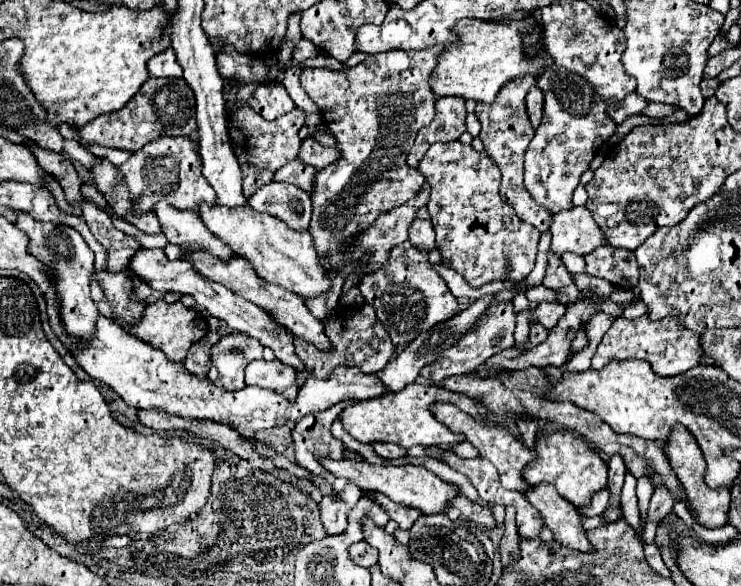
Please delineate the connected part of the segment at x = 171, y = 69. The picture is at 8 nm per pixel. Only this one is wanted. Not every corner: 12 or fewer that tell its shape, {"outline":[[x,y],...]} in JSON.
{"outline":[[171,48],[149,60],[151,78],[183,74]]}

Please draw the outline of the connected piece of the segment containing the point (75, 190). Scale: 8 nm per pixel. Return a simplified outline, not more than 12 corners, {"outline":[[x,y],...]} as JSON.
{"outline":[[39,146],[29,148],[62,187],[73,213],[82,215],[80,180],[72,160]]}

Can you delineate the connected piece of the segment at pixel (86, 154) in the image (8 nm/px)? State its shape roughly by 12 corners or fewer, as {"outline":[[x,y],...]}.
{"outline":[[64,140],[64,151],[90,170],[97,160],[76,140]]}

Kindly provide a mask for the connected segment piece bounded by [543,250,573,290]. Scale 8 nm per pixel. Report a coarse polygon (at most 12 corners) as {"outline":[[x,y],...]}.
{"outline":[[549,250],[543,286],[561,290],[573,284],[561,258]]}

